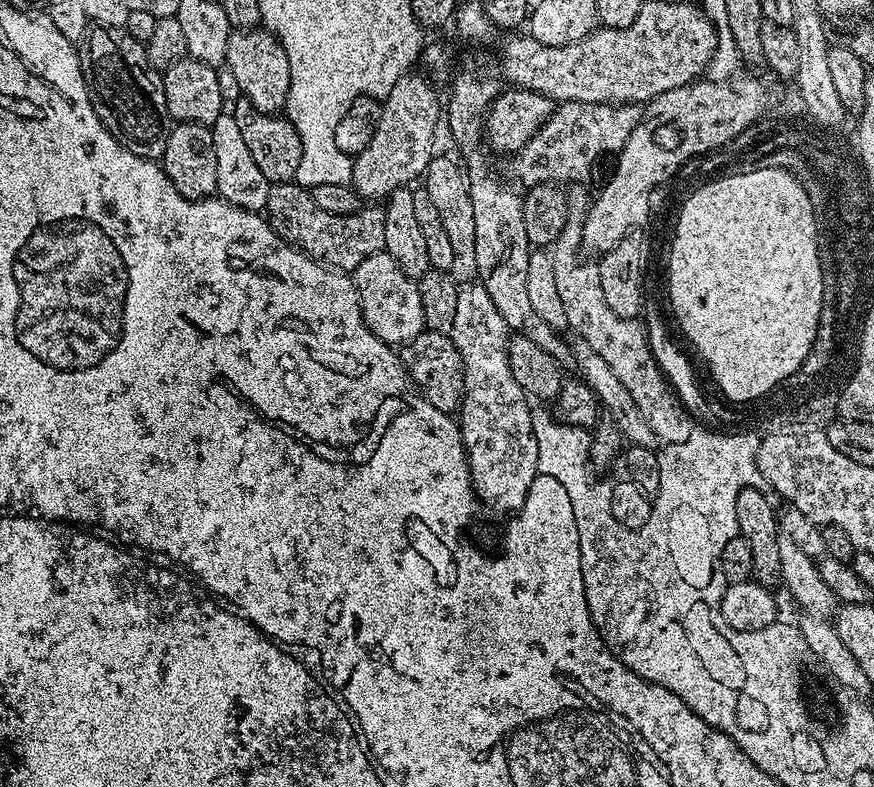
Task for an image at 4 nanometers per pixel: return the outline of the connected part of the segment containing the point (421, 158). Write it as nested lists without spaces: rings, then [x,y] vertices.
[[[409,74],[394,82],[394,90],[383,97],[378,130],[370,138],[370,146],[362,150],[352,162],[352,187],[365,201],[376,202],[394,190],[411,185],[412,179],[423,177],[432,161],[436,127],[442,124],[442,104],[436,101],[436,92],[424,76]]]

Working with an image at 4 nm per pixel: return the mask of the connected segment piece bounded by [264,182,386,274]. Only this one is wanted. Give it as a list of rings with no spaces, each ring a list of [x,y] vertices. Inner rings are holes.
[[[295,182],[274,184],[268,189],[266,219],[272,229],[293,248],[305,252],[312,259],[337,269],[351,273],[370,254],[384,251],[386,242],[386,214],[380,206],[362,206],[354,214],[326,214],[314,203],[311,191]]]

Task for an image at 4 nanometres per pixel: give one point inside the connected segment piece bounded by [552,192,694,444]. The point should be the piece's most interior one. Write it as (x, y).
(623, 343)

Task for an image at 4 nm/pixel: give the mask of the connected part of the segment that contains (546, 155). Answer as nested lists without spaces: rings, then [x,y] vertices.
[[[573,100],[557,103],[553,107],[552,117],[536,131],[534,138],[530,138],[530,142],[526,142],[526,146],[522,146],[520,152],[511,157],[512,168],[524,186],[550,183],[559,186],[576,184],[591,174],[596,159],[603,152],[619,153],[624,143],[630,138],[632,131],[638,126],[641,115],[642,108],[639,104],[599,104],[598,102],[574,102]]]

